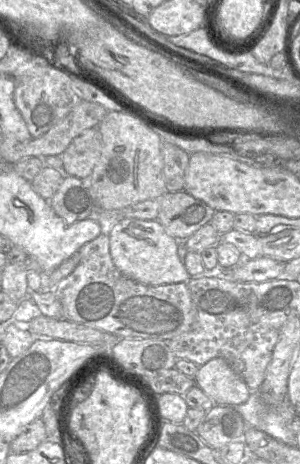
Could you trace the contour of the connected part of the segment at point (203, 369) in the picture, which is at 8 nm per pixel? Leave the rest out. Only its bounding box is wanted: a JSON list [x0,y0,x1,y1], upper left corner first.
[195,357,251,405]

